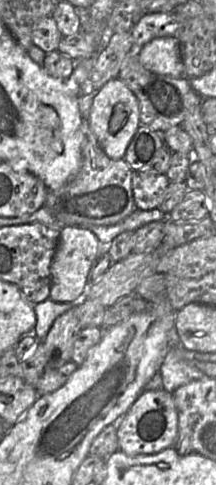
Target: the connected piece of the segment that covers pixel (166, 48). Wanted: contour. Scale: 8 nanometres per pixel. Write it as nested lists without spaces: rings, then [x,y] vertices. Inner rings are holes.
[[[176,37],[155,38],[142,46],[140,63],[156,74],[173,78],[184,77],[184,64],[179,41]]]

